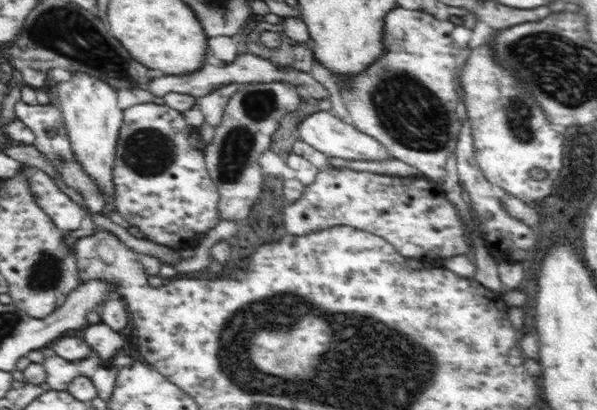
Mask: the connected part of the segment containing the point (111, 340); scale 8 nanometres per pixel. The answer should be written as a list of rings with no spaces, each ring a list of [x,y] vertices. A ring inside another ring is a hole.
[[[101,322],[96,325],[95,323],[87,325],[84,328],[83,340],[103,361],[106,367],[112,365],[112,357],[116,357],[118,349],[124,345],[124,336]]]

